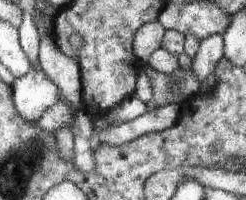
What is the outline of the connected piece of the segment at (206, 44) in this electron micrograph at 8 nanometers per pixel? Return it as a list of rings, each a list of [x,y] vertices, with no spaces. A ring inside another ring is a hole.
[[[212,34],[200,42],[198,52],[192,59],[192,70],[200,82],[200,89],[224,57],[224,42],[221,34]]]

